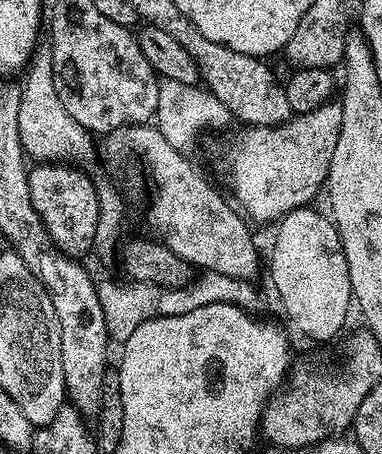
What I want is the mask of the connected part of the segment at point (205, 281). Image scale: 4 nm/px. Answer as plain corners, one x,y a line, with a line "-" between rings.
212,270
202,271
200,275
181,289
169,289
167,286
153,284
151,281
130,281
123,285
100,279
96,283
98,299
101,302
102,311
105,312
105,322
110,339
122,344
127,342
129,336
133,336
134,329
145,320
161,316
185,315
208,304
233,303
255,314
262,314
261,312
269,306
268,300
261,298
255,286
256,283
248,279
235,278

